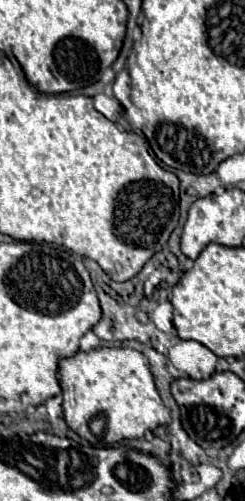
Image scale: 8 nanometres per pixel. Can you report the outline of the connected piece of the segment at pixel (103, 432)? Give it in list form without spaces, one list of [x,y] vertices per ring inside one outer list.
[[[96,348],[90,352],[76,352],[70,358],[62,358],[58,366],[60,386],[64,394],[64,418],[66,424],[84,440],[92,444],[116,444],[126,438],[142,438],[146,430],[170,422],[170,410],[164,406],[154,378],[150,374],[148,358],[132,348]]]

